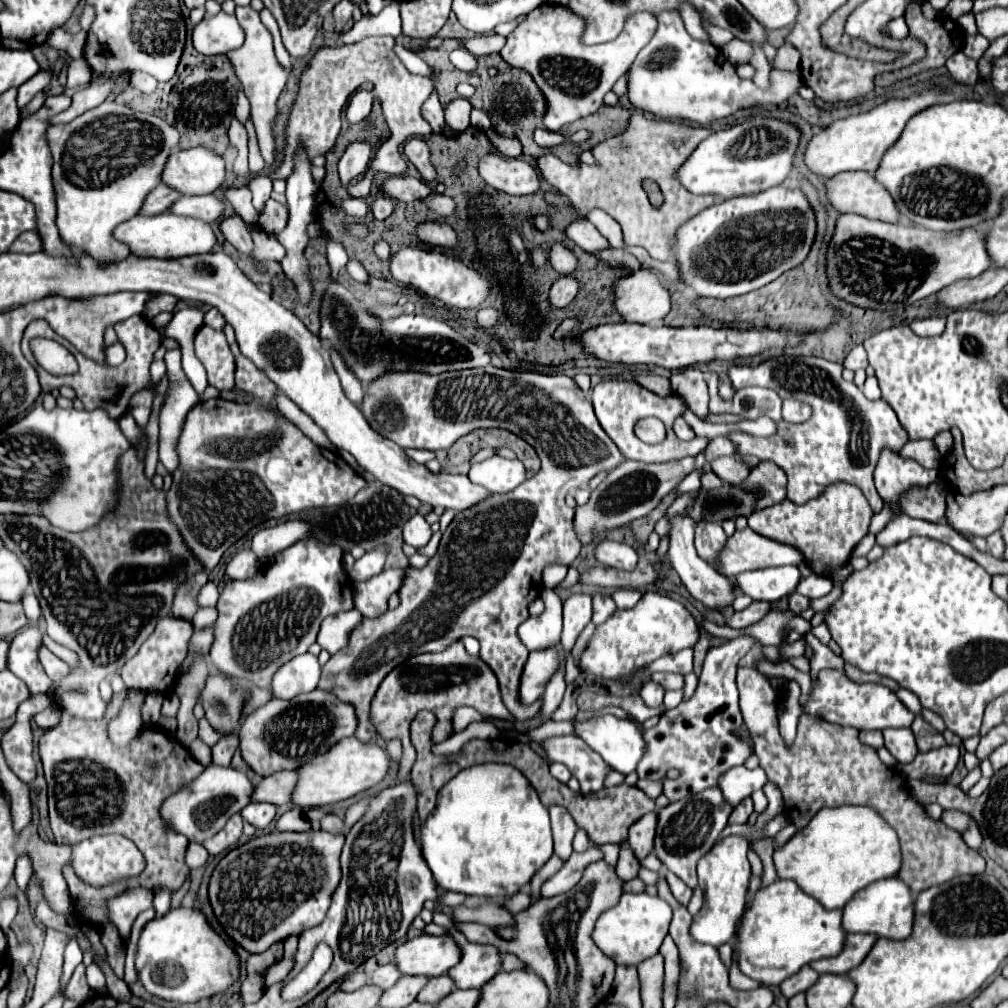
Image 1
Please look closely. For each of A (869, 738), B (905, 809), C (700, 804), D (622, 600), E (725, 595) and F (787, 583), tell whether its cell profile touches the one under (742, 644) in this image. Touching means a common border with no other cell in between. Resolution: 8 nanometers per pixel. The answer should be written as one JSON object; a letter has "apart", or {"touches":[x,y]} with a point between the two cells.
{"A":"apart","B":{"touches":[738,697]},"C":{"touches":[695,793]},"D":"apart","E":"apart","F":"apart"}

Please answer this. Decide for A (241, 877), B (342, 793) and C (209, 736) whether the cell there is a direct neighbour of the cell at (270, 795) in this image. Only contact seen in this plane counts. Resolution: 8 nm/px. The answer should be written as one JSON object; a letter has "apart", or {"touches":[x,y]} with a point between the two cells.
{"A":"apart","B":{"touches":[294,786]},"C":"apart"}

